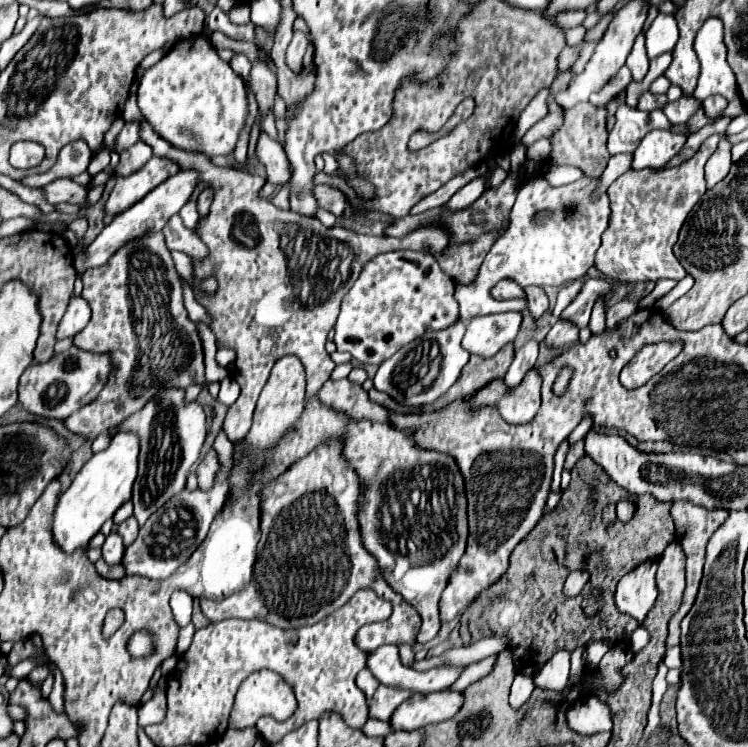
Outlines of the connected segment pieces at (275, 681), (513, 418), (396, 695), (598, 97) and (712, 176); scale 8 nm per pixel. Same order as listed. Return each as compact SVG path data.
M254 671L248 679L242 681L236 703L230 715L230 727L244 729L256 725L264 715L272 715L282 721L288 719L296 709L296 699L292 689L284 679L274 671Z
M530 369L514 387L508 387L504 379L494 379L466 401L466 411L474 415L482 407L496 407L504 421L528 423L540 409L540 385L542 377L536 369Z
M380 685L380 687L376 689L376 693L374 693L374 697L368 701L370 715L376 717L376 719L382 719L382 721L388 721L390 715L394 713L394 709L396 709L402 701L406 701L410 695L412 695L410 691Z
M622 67L598 93L594 93L590 97L590 103L596 105L596 107L606 107L610 101L614 101L628 87L630 81L632 81L630 69L628 67Z
M722 138L714 155L708 159L704 171L706 171L706 185L714 187L718 181L722 181L730 169L732 145Z

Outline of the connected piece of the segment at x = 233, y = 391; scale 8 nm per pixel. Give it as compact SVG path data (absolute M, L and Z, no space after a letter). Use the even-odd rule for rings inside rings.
M226 377L222 379L220 383L220 393L218 393L218 401L224 403L224 405L232 405L236 399L238 399L238 393L240 393L240 387L238 383L234 381L234 377Z

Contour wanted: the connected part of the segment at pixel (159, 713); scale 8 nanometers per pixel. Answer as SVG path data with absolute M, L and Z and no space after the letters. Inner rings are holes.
M156 691L156 695L142 703L138 707L138 725L140 727L148 727L148 725L156 725L166 717L166 695L164 691Z

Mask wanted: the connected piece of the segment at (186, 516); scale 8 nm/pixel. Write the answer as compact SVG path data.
M222 430L213 443L213 449L218 453L222 467L216 476L214 487L208 491L188 491L174 495L164 507L160 507L150 519L142 525L134 543L130 543L124 551L122 565L128 575L142 575L148 579L168 579L186 559L198 549L198 545L206 539L210 523L214 515L226 503L229 492L229 477L233 465L233 444Z

